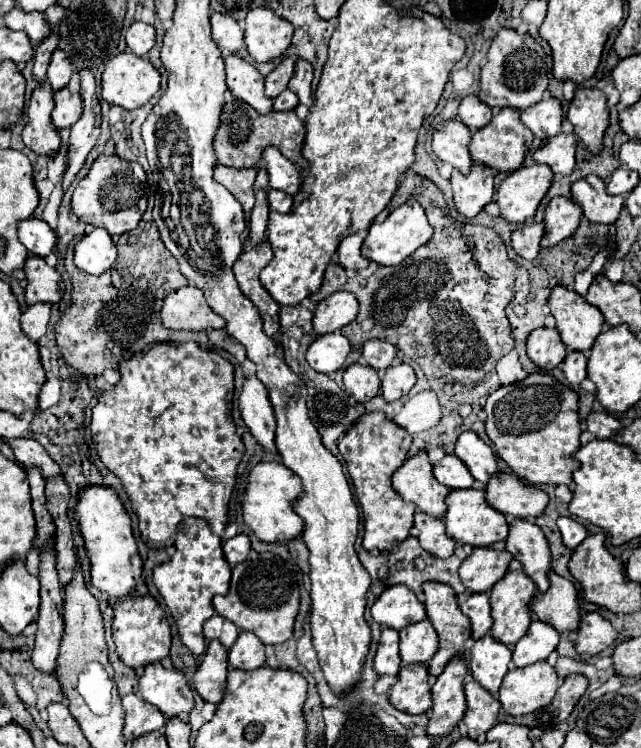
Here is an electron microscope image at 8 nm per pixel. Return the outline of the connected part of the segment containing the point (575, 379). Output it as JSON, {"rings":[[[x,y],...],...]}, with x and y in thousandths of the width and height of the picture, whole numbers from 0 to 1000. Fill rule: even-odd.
{"rings":[[[886,471],[880,481],[880,500],[892,516],[902,516],[914,500],[914,476],[908,471]]]}

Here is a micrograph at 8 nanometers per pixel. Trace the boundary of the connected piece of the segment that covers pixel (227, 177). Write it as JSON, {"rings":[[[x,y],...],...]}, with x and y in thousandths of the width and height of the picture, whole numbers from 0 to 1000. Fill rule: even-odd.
{"rings":[[[337,222],[334,227],[334,238],[337,243],[343,243],[346,249],[353,249],[356,254],[378,254],[378,265],[374,273],[381,278],[381,283],[390,283],[396,278],[396,241],[399,241],[399,227],[396,225],[353,225],[353,222]]]}

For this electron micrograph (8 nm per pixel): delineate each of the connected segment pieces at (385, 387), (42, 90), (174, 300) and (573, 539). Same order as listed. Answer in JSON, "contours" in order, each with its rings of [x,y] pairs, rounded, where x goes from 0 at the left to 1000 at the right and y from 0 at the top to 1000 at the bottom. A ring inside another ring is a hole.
{"contours":[[[[615,487],[602,495],[596,505],[596,529],[599,535],[612,537],[637,527],[637,521],[649,513],[649,500],[640,487]]],[[[66,110],[53,118],[44,139],[44,163],[34,176],[37,193],[56,206],[87,206],[94,195],[94,182],[78,160],[84,144],[81,118],[75,110]]],[[[303,382],[278,385],[262,396],[253,412],[253,428],[265,441],[312,444],[353,436],[353,428],[321,406],[318,390]]],[[[886,690],[871,693],[871,709],[877,711],[877,722],[889,735],[895,735],[917,717],[917,709],[905,698],[899,698],[895,693],[886,693]]]]}

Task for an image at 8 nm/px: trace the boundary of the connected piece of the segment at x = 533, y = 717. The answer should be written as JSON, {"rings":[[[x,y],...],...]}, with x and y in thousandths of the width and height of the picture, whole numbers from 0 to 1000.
{"rings":[[[889,901],[880,906],[864,936],[852,947],[836,949],[821,957],[808,957],[808,960],[796,957],[793,965],[817,968],[824,973],[849,973],[852,971],[852,976],[861,976],[889,957],[899,939],[905,936],[905,930],[914,925],[914,920],[917,920],[917,909],[908,901]]]}

